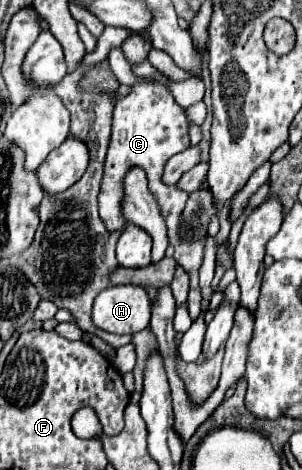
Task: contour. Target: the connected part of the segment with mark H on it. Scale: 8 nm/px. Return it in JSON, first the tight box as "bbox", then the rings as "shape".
{"bbox":[92,286,150,334],"shape":[[[108,286],[92,306],[96,328],[114,334],[134,334],[150,322],[150,298],[142,286]]]}

